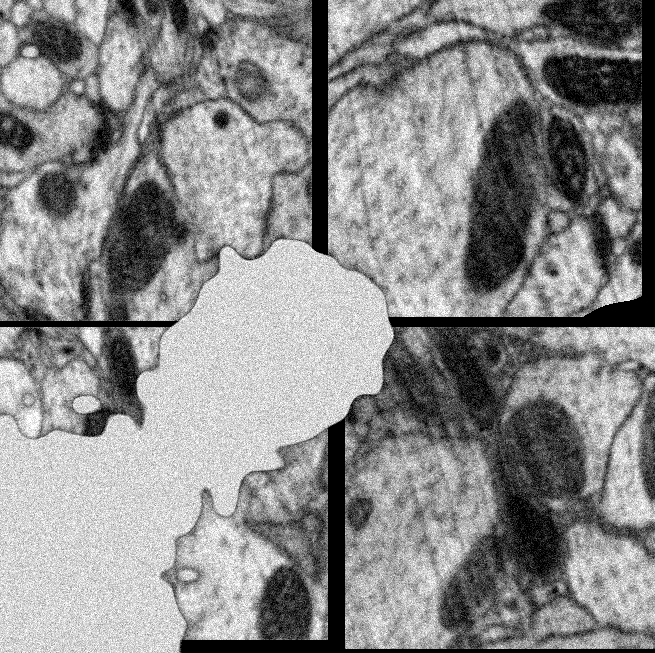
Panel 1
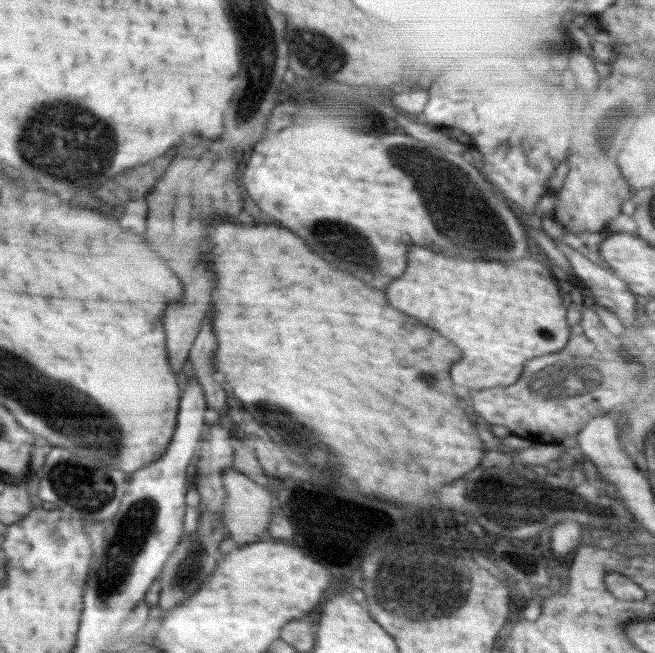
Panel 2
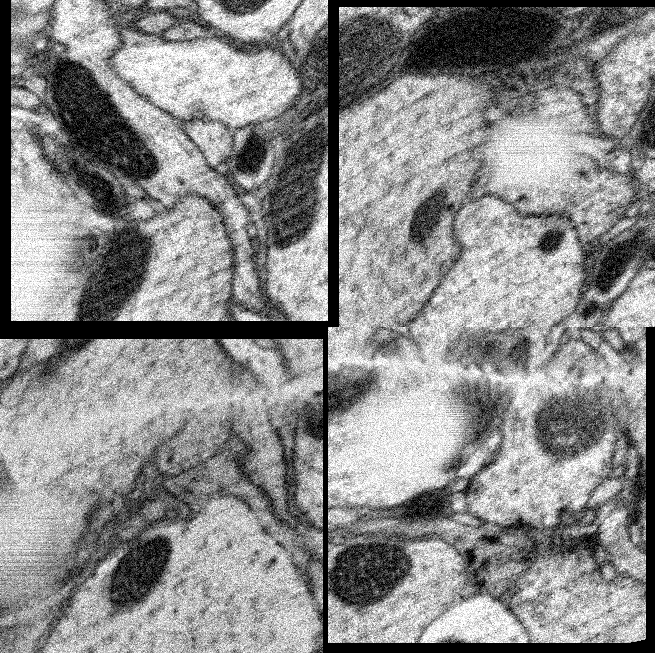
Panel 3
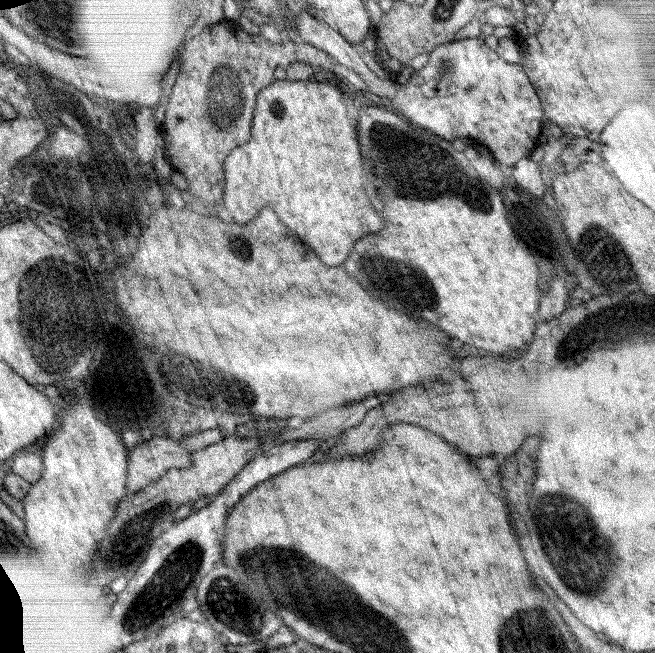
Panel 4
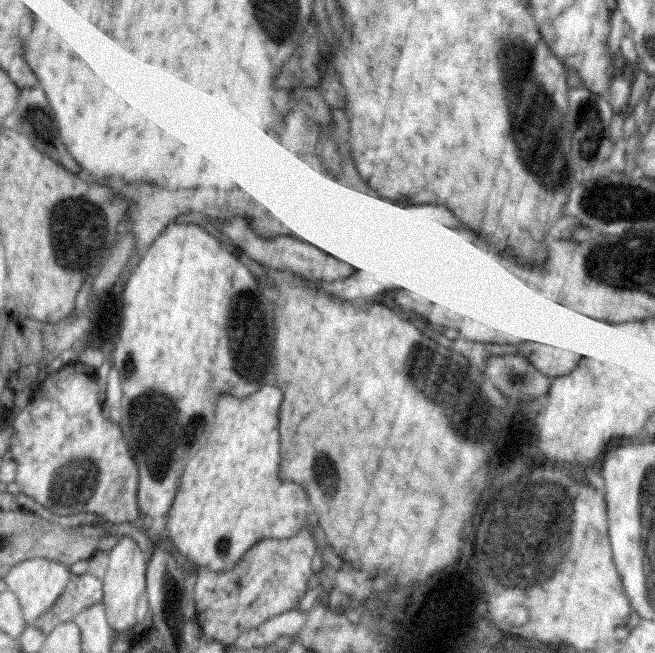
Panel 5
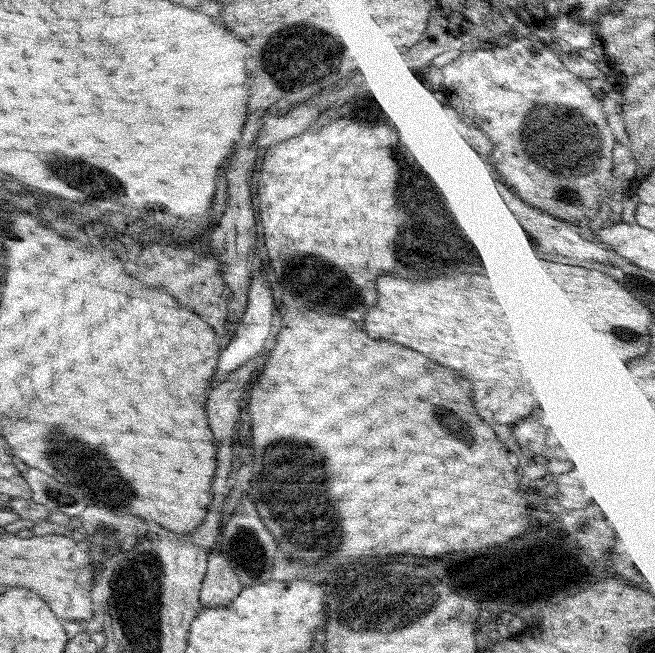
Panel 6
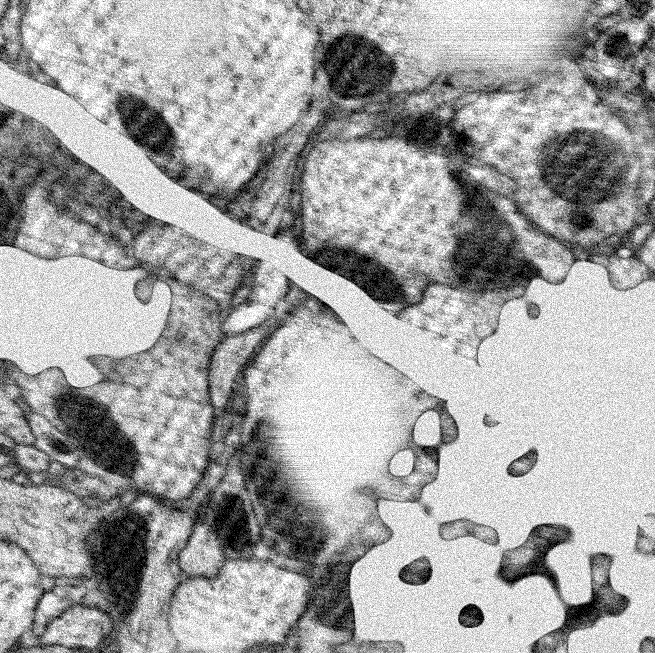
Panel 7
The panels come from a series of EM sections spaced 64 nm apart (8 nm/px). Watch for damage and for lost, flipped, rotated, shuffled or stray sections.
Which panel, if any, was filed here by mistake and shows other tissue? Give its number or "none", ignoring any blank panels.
none

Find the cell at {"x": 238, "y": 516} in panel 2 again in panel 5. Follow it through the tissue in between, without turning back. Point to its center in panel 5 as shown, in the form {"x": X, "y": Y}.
{"x": 556, "y": 361}

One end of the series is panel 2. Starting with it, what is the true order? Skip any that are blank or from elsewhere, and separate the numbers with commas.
2, 4, 1, 5, 3, 6, 7

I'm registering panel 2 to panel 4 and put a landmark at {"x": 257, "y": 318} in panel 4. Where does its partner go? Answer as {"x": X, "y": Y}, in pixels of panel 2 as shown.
{"x": 350, "y": 380}

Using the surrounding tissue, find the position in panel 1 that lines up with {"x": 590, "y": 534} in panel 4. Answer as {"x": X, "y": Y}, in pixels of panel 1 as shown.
{"x": 265, "y": 633}

